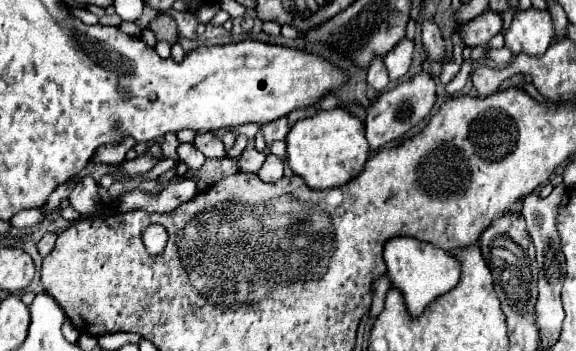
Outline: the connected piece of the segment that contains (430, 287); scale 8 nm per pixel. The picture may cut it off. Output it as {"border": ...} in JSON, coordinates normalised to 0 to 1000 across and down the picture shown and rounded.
{"border":[[[677,678],[667,701],[667,746],[674,798],[681,821],[694,826],[705,889],[712,889],[715,906],[726,906],[750,855],[792,821],[802,781],[799,741],[785,718],[722,678]]]}

